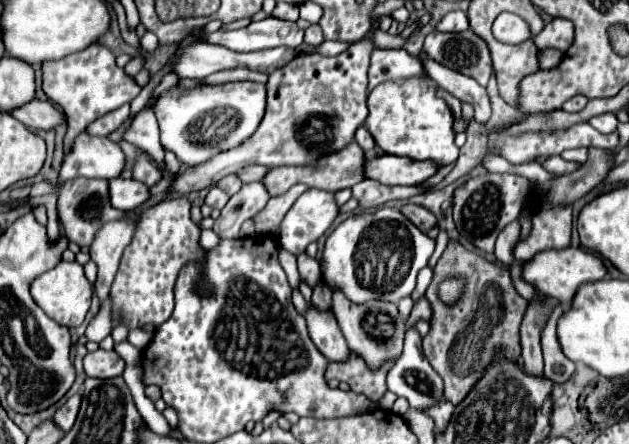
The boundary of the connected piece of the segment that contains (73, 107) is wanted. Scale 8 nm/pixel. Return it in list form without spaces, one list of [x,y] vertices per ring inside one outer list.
[[[95,42],[81,52],[65,56],[61,60],[47,60],[41,66],[43,70],[43,92],[47,94],[53,104],[61,106],[67,114],[71,126],[67,126],[65,134],[65,152],[71,148],[71,138],[79,134],[79,94],[91,94],[91,118],[97,120],[99,116],[131,102],[139,94],[139,86],[127,76],[121,68],[115,66],[115,56],[103,44]]]

